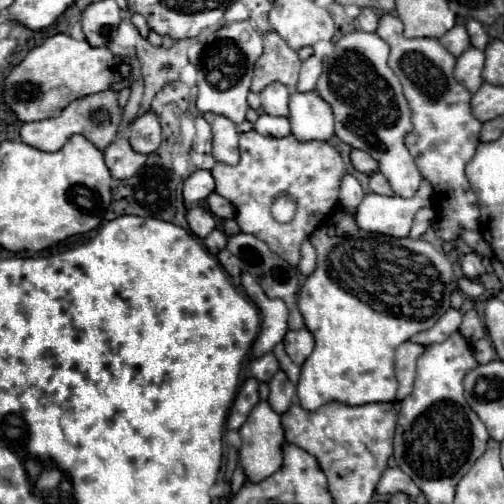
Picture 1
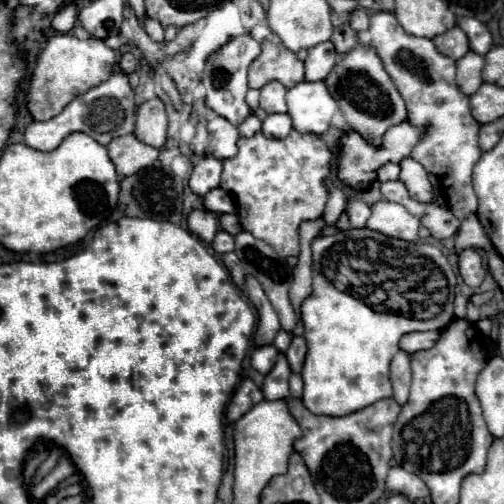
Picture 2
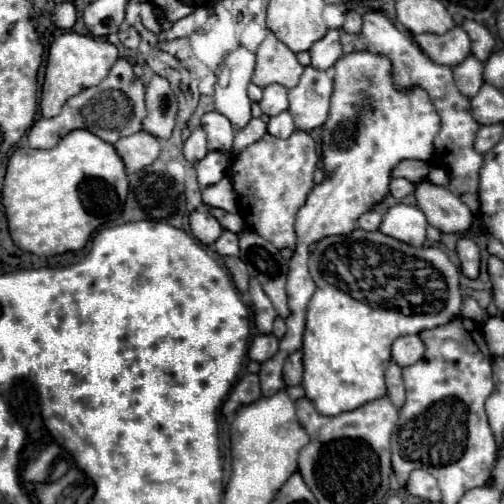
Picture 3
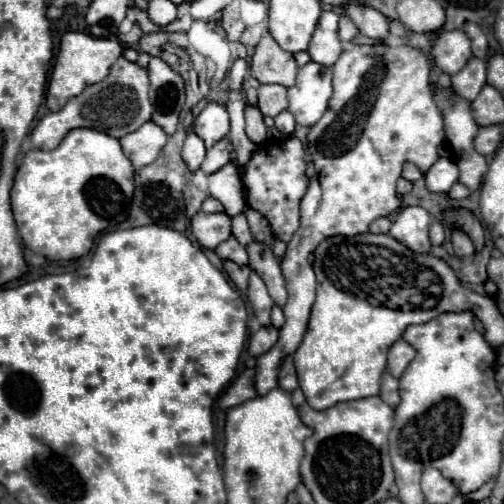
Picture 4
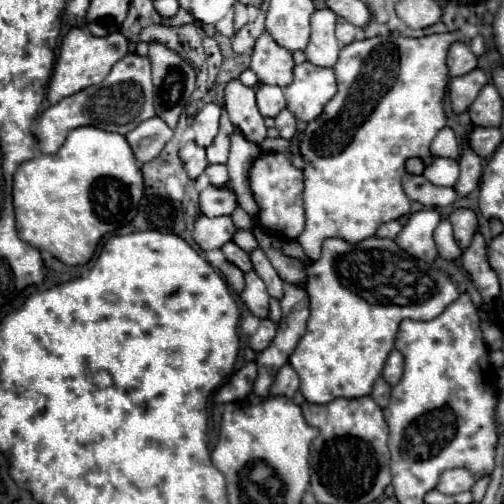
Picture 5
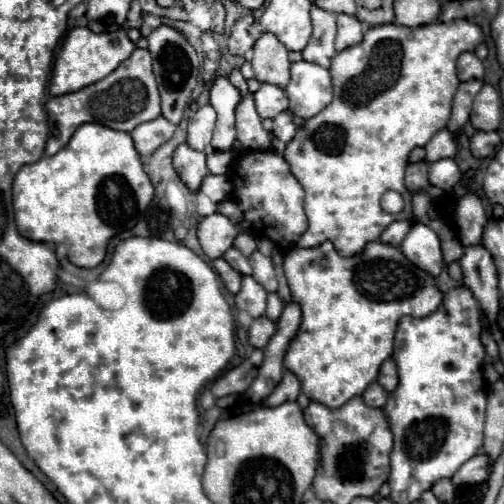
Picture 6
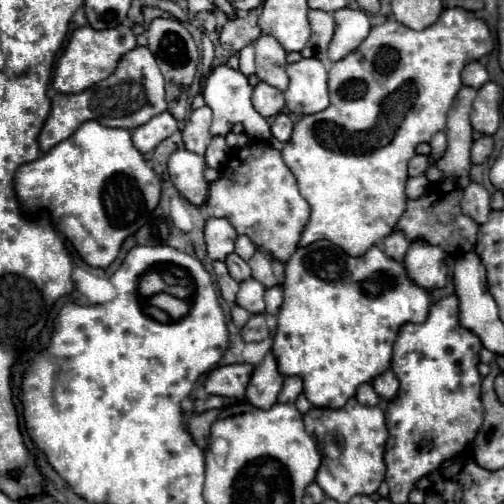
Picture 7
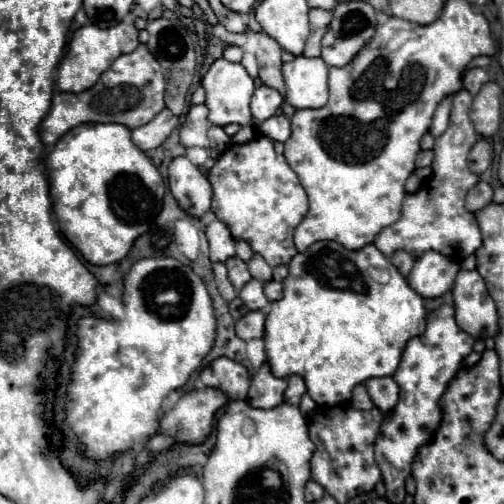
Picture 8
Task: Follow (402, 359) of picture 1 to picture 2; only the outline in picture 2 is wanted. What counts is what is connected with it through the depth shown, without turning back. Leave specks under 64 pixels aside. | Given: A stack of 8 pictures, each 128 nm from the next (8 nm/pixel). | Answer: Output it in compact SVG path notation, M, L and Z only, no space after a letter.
M402 350L392 358L390 382L394 388L392 398L402 406L408 400L408 388L410 388L410 356Z

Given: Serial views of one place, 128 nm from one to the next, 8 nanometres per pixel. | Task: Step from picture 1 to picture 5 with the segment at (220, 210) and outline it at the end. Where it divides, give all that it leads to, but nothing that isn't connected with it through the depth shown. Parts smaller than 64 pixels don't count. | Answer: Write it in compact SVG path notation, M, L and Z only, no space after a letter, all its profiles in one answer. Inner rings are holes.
M210 164L210 166L206 168L206 174L208 174L208 178L210 178L210 182L212 182L214 186L224 186L224 184L230 180L224 164ZM236 208L232 212L232 220L234 220L234 226L240 228L240 230L252 230L252 218L248 216L248 212Z

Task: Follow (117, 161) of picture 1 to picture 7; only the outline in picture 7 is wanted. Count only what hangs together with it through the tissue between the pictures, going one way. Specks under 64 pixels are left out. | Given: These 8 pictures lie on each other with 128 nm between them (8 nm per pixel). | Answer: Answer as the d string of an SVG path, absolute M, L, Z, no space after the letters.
M162 112L154 116L148 124L132 130L132 142L142 152L152 152L162 140L172 136L178 130L178 120L170 112Z

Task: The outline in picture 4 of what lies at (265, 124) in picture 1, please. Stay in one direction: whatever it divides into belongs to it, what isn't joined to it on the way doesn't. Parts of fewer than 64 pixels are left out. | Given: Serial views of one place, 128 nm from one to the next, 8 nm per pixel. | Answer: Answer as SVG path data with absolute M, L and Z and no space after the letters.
M284 110L284 112L280 112L276 118L274 118L274 126L282 132L282 136L290 136L292 132L294 132L294 126L296 126L296 120L294 120L294 116L288 112L288 110Z

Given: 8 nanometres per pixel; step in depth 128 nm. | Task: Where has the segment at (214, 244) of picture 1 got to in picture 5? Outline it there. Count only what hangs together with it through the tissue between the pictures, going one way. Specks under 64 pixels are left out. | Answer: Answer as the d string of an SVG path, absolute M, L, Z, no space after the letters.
M234 242L224 244L224 246L222 246L222 252L224 252L226 260L232 262L232 264L236 264L242 272L250 272L250 270L252 270L252 262L250 262L248 252L244 252L242 248L238 248Z

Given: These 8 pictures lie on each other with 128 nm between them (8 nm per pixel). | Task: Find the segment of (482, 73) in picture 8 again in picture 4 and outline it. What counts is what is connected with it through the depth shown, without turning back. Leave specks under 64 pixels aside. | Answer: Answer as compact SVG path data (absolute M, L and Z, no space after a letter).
M462 30L444 32L438 36L432 54L436 58L436 66L442 72L452 76L452 74L460 72L464 68L464 64L468 64L468 60L472 58L470 40Z

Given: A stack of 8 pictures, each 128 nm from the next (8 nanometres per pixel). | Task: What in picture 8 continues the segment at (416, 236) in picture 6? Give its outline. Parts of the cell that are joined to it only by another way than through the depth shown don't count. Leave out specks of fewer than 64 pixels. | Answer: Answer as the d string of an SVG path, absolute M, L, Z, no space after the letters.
M430 250L414 262L414 268L408 276L408 284L422 298L438 298L452 288L458 270L458 262Z

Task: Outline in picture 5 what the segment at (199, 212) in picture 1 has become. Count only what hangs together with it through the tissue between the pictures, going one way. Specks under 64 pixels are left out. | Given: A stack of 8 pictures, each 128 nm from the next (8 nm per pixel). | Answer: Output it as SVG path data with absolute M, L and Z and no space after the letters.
M198 216L196 224L194 224L194 242L204 250L216 250L222 248L226 242L232 240L236 232L236 226L232 224L230 216L216 216L216 218L208 218L208 216Z

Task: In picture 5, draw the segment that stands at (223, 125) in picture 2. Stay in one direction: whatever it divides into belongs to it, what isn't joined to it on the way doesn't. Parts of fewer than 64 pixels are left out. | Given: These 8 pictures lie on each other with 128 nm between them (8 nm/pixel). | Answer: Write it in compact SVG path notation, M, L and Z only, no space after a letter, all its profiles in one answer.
M206 104L192 120L192 130L196 132L194 142L202 148L210 146L214 136L218 134L218 120L220 120L220 106L218 104Z

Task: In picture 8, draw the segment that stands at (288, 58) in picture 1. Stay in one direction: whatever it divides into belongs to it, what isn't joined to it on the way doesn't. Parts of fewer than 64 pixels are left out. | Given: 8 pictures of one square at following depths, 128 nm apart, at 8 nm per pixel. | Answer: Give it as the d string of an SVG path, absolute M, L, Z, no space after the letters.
M262 32L260 44L258 44L258 50L256 50L256 60L258 60L258 66L260 66L260 80L262 80L262 84L276 88L284 96L286 90L284 90L284 80L282 80L282 74L280 74L280 68L282 68L280 56L282 56L282 48L278 46L278 42Z

